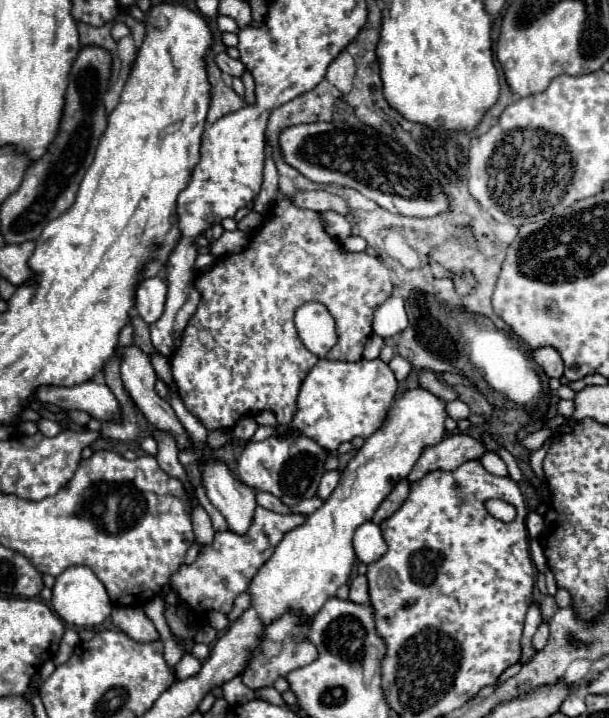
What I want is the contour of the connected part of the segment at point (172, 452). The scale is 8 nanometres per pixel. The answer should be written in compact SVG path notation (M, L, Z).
M153 430L153 438L157 442L157 462L159 466L173 478L179 478L183 480L185 484L189 484L187 480L187 474L185 474L185 468L183 464L177 460L177 454L179 454L179 448L177 448L177 442L171 434L163 432L163 430Z

